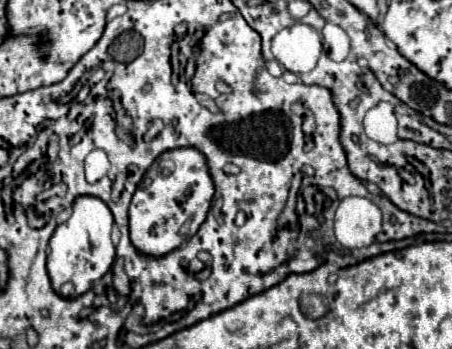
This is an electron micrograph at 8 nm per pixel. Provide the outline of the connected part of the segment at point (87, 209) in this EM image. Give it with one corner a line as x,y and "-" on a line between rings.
80,195
76,197
72,205
72,215
66,223
58,225
52,239
50,239
50,251
48,251
48,275
52,281
52,287
60,291
60,287
66,281
72,281
76,287
76,295
86,293
94,281
102,279
114,259
116,259
116,247
112,243
112,227
114,227
114,217
110,207
94,195

